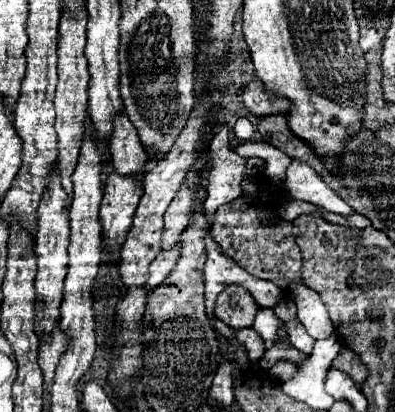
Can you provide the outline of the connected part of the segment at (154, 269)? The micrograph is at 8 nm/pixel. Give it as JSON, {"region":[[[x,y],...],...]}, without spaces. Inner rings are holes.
{"region":[[[179,245],[175,249],[171,249],[171,251],[161,251],[158,254],[157,259],[149,266],[149,279],[147,281],[147,287],[145,287],[148,293],[163,283],[163,279],[175,267],[177,259],[179,259]]]}

